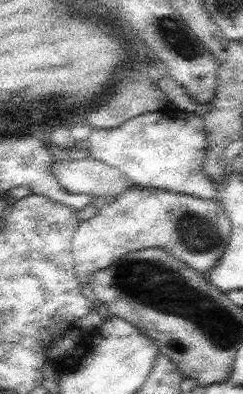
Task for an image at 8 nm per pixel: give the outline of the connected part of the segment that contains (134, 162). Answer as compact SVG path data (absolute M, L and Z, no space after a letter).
M164 106L156 112L130 118L116 128L95 129L88 142L94 158L119 168L135 185L181 192L204 200L219 197L214 181L204 168L207 151L205 122L195 113Z

